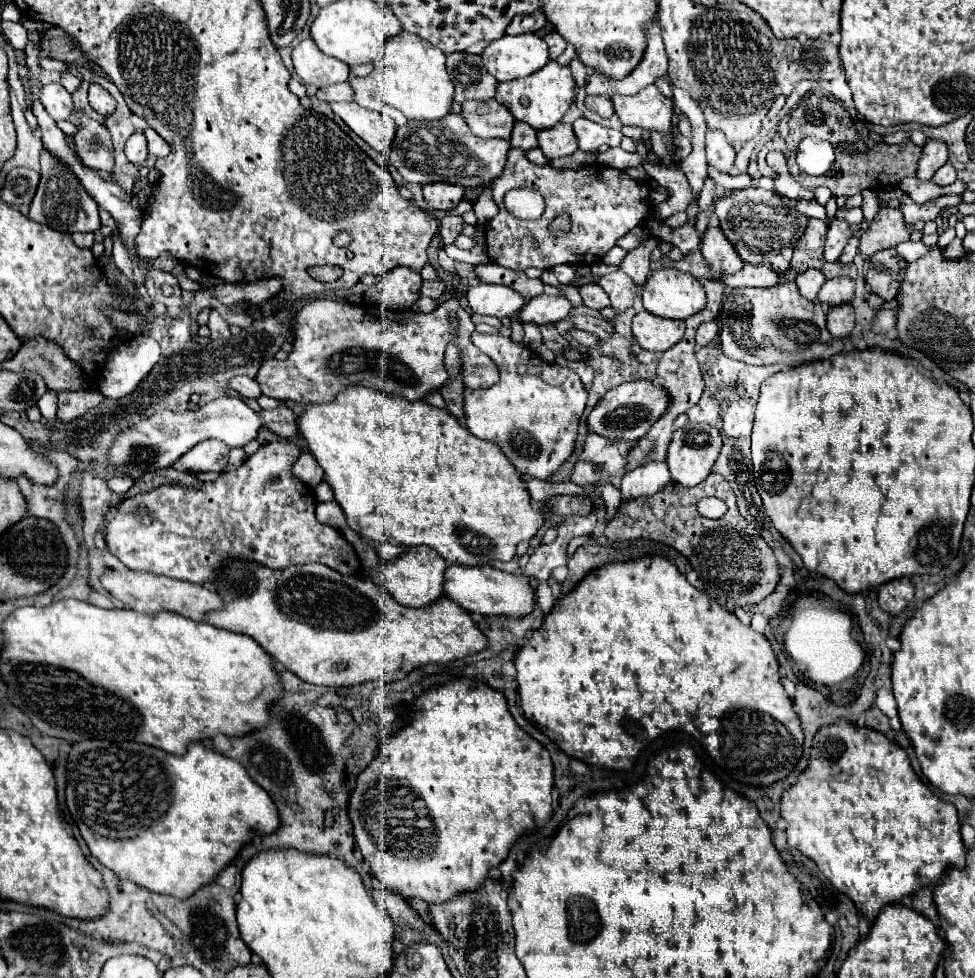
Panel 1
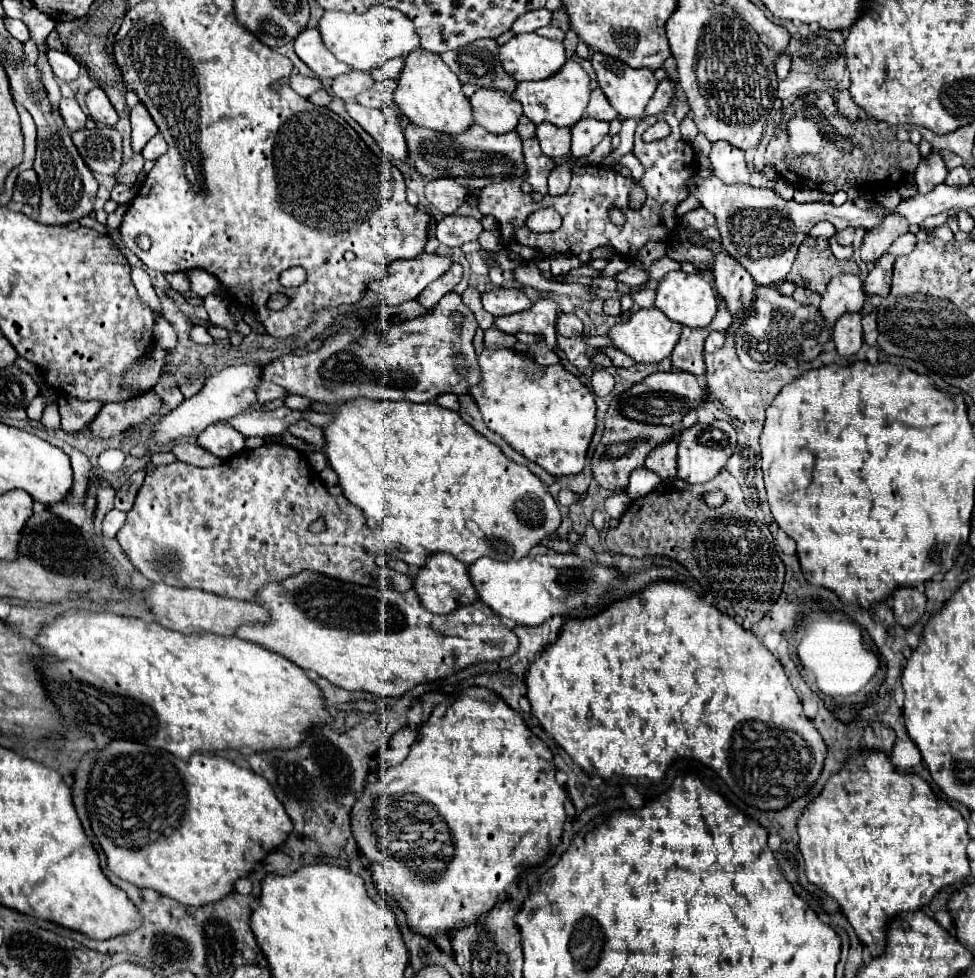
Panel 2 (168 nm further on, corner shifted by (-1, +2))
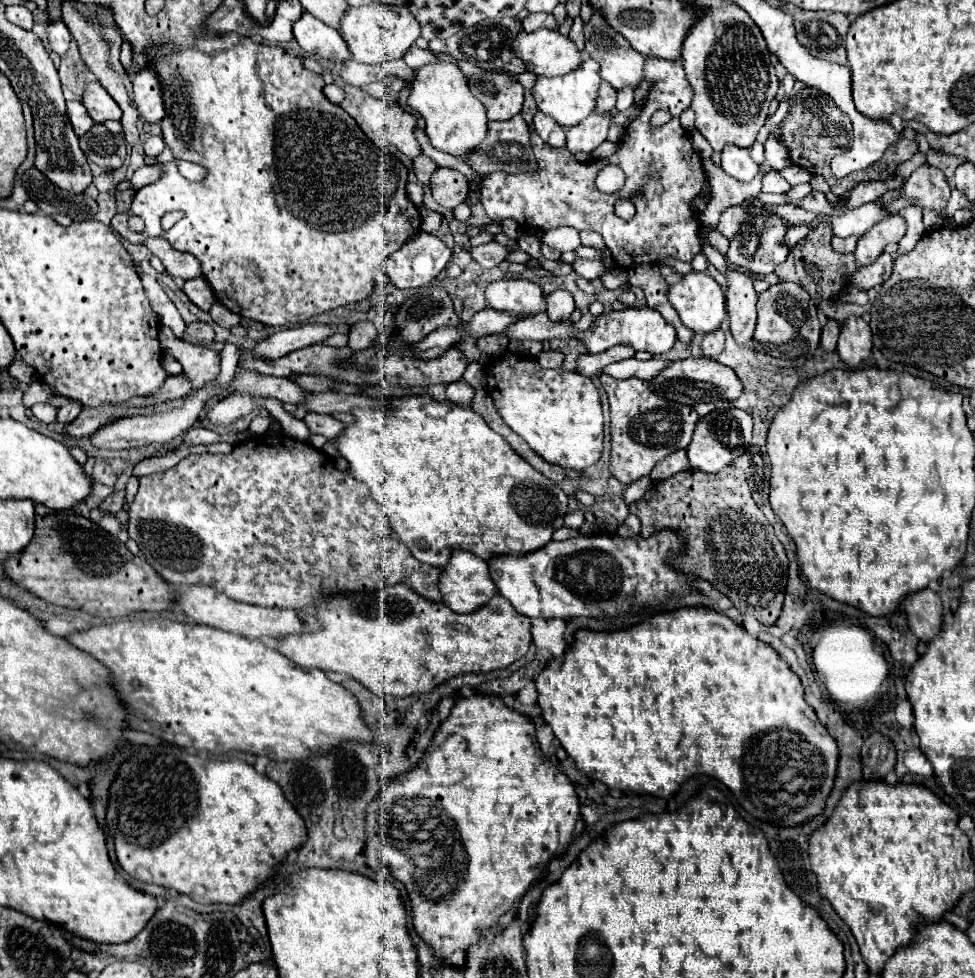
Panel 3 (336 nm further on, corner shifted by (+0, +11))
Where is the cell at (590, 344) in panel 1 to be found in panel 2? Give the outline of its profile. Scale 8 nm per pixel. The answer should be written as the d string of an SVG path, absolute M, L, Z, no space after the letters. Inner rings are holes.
M559 313L557 317L557 333L563 337L579 337L583 333L583 323L573 313Z

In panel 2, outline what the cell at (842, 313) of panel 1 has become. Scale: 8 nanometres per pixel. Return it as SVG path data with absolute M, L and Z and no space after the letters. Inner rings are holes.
M845 313L833 327L833 341L841 357L855 355L863 345L863 327L859 313Z

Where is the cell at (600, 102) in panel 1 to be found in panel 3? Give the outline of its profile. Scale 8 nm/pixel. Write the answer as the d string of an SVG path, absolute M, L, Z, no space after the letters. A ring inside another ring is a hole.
M600 84L596 98L596 112L612 112L616 106L616 90L610 84Z

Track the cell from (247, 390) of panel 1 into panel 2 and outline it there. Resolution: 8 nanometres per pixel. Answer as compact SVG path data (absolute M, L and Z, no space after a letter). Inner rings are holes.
M263 381L259 391L257 391L257 397L259 397L259 403L265 403L265 401L273 401L273 399L285 399L289 393L281 387L281 385L275 385L275 383L269 383L269 381Z

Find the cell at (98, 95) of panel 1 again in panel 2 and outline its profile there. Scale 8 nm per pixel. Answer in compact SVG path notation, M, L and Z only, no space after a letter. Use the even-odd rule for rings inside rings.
M93 87L93 89L87 93L85 101L87 101L89 117L91 117L93 121L99 121L99 123L109 125L109 127L113 127L113 125L119 121L117 111L113 109L109 97L105 95L105 91L103 91L101 87Z

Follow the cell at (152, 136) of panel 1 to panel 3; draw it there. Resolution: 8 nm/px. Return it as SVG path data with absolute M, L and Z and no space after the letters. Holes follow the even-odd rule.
M152 134L152 136L148 136L148 138L144 140L144 152L146 152L146 156L154 158L154 156L160 154L162 150L164 150L164 140L162 140L160 134Z

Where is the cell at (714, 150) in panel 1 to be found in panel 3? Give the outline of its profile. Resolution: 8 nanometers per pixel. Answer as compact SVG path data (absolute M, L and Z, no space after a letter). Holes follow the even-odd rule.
M732 144L724 146L722 150L722 168L726 174L742 182L750 182L758 174L758 164L750 158L750 150Z

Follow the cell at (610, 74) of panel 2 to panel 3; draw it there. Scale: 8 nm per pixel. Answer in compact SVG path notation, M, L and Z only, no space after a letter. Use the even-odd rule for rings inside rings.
M594 12L590 22L584 26L584 36L586 36L586 52L600 64L600 78L604 82L608 82L614 90L622 90L624 86L632 88L638 86L638 82L644 78L646 58L636 50L632 50L630 44L618 32L612 32L612 28L604 24L604 18L598 12Z

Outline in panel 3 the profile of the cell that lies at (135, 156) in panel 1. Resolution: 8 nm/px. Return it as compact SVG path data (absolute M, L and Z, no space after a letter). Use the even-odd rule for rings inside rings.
M142 70L134 76L134 102L138 114L148 124L158 124L164 118L164 104L160 96L160 86L152 70Z

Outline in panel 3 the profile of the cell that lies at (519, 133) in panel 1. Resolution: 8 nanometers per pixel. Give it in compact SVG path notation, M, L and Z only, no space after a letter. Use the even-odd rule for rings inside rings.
M526 92L526 96L524 96L524 108L522 108L522 112L520 112L520 116L526 120L526 124L532 124L532 118L534 118L536 110L538 110L538 108L536 108L536 102L534 102L532 94Z

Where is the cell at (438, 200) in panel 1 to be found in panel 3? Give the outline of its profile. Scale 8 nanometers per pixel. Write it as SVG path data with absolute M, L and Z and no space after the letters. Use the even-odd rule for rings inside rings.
M438 168L430 178L434 200L444 208L456 208L468 196L468 180L452 168Z

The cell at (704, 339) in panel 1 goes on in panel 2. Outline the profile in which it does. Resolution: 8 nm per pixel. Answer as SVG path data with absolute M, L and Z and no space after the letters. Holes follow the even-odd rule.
M713 331L713 333L709 333L709 337L705 339L705 351L707 351L707 353L713 353L713 351L721 349L723 343L725 343L725 335L719 333L719 331Z

